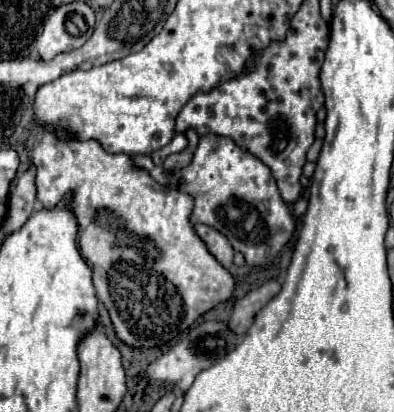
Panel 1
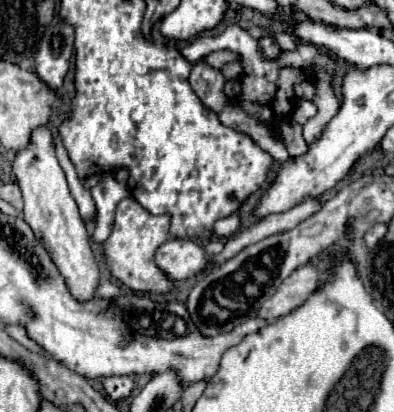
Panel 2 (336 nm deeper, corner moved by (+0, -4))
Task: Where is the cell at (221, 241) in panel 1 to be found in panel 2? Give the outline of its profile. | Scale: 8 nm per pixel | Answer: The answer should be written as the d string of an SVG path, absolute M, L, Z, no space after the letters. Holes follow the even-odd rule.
M170 238L156 252L156 264L174 280L196 278L206 266L208 258L204 248L192 240Z

